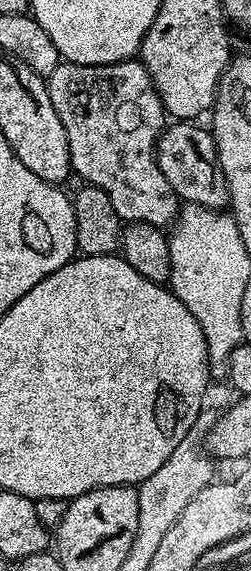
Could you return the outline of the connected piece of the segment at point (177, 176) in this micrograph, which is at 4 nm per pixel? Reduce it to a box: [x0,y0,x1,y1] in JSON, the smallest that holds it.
[157,121,230,211]

